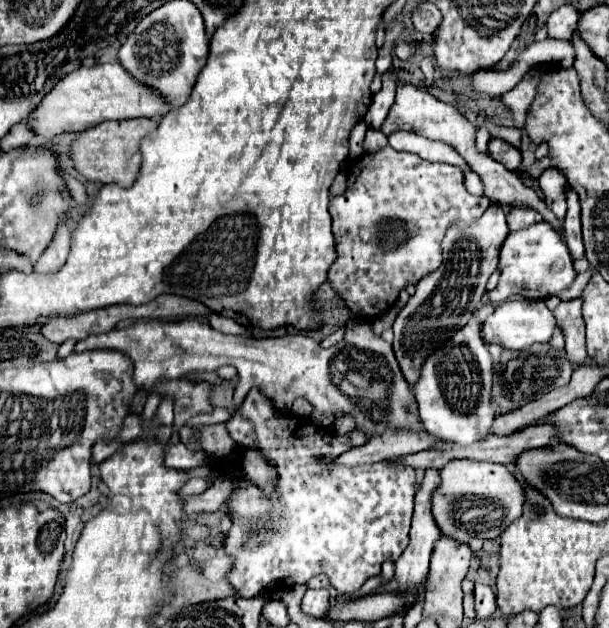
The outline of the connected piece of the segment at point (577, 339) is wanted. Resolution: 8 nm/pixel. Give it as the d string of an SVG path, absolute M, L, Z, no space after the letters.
M573 299L573 301L561 301L559 307L553 311L557 325L561 327L565 335L565 351L567 359L573 365L585 365L587 361L587 351L585 351L585 323L581 317L581 307L583 301Z

